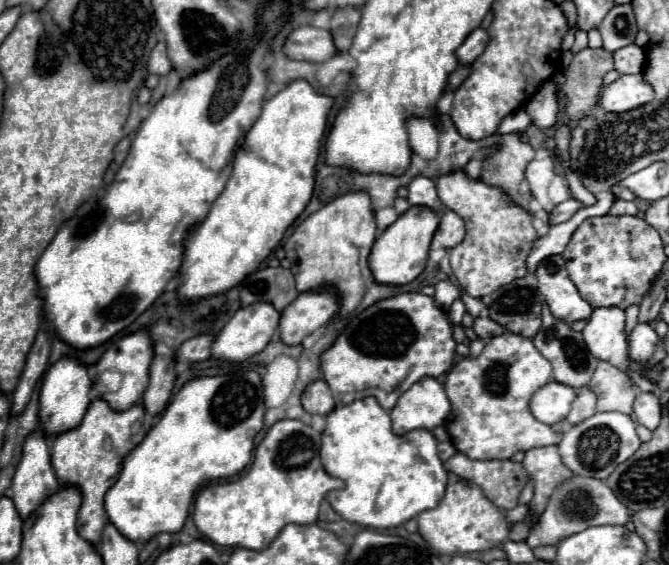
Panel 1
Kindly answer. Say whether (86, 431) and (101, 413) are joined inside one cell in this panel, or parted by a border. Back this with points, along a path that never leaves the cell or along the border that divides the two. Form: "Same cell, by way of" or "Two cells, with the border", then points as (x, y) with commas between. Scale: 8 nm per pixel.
Same cell, by way of (92, 416)

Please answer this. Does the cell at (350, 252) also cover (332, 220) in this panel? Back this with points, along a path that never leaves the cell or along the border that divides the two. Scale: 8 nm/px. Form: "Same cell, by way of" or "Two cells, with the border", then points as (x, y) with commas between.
Same cell, by way of (332, 239)

